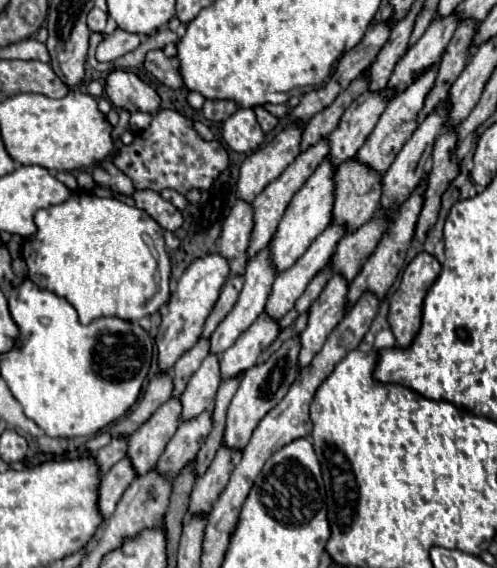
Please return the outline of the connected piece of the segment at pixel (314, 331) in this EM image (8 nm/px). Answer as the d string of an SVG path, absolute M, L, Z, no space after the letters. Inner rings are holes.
M332 275L324 291L320 293L320 297L312 303L308 311L308 325L300 333L300 355L298 355L300 371L310 365L312 357L322 349L332 329L344 319L346 291L348 291L348 285L344 277Z

